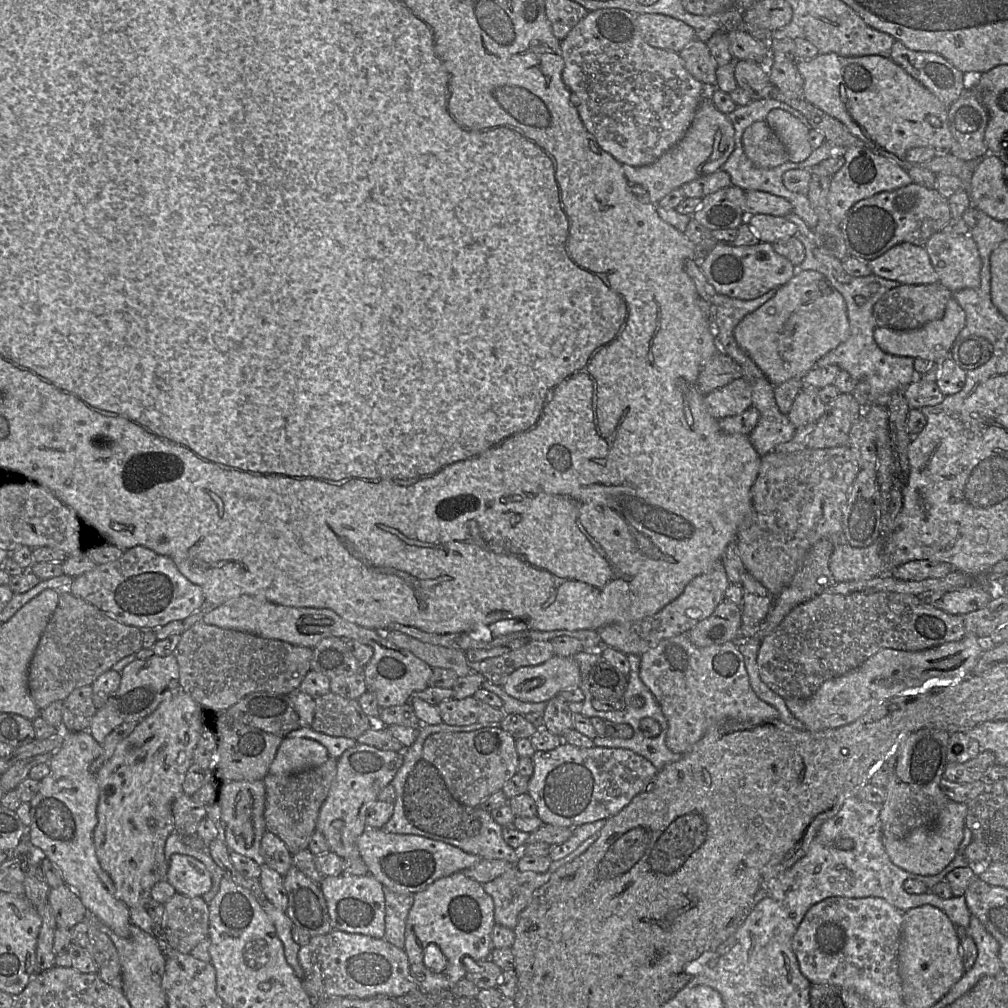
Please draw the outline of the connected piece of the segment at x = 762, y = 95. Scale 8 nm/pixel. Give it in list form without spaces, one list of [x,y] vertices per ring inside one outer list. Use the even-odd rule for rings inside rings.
[[[747,60],[735,61],[735,80],[738,88],[746,91],[752,101],[770,98],[775,89],[766,64]]]

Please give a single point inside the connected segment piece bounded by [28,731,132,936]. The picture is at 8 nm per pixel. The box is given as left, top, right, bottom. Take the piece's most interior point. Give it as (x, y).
(63, 814)

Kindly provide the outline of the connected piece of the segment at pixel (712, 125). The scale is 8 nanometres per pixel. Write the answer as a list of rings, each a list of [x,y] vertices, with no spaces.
[[[706,86],[705,98],[700,103],[692,123],[687,129],[685,135],[675,146],[665,152],[659,159],[650,165],[640,167],[624,165],[625,175],[630,188],[632,186],[641,187],[649,196],[650,201],[648,203],[658,205],[662,198],[669,195],[674,190],[683,189],[685,185],[696,179],[722,170],[723,165],[729,159],[735,148],[734,134],[735,130],[728,115],[717,110],[717,108],[711,102],[711,91],[709,91],[708,87]]]

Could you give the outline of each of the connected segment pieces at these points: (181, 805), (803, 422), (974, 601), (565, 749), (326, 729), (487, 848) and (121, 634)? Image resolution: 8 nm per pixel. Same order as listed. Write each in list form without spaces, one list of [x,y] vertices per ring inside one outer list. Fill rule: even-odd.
[[[182,793],[172,803],[174,832],[180,836],[197,834],[197,827],[206,818],[206,807]]]
[[[815,387],[805,388],[799,393],[796,400],[794,401],[793,406],[788,414],[788,417],[790,419],[790,422],[793,424],[793,426],[798,432],[808,426],[813,426],[813,432],[816,424],[825,415],[827,411],[827,405],[822,402],[819,396],[819,391],[820,390]]]
[[[969,585],[947,592],[930,603],[947,613],[963,615],[985,608],[993,599],[989,592]]]
[[[563,743],[551,751],[536,751],[534,772],[527,794],[537,806],[543,824],[574,828],[619,813],[638,794],[646,791],[658,769],[644,757],[620,748],[579,748]]]
[[[329,692],[314,699],[315,712],[311,729],[334,737],[357,739],[375,725],[357,700]]]
[[[478,722],[467,726],[422,724],[415,742],[403,752],[404,761],[392,780],[396,791],[394,811],[382,828],[396,834],[418,835],[455,846],[482,859],[501,859],[515,865],[523,856],[509,846],[502,834],[503,827],[480,807],[470,807],[456,801],[448,791],[438,770],[422,759],[423,744],[432,734],[441,732],[472,732],[483,728],[500,728],[500,723]]]
[[[68,590],[60,591],[58,605],[29,664],[31,698],[43,710],[55,701],[65,700],[74,689],[91,686],[118,661],[141,650],[142,636],[138,627],[120,623]]]

